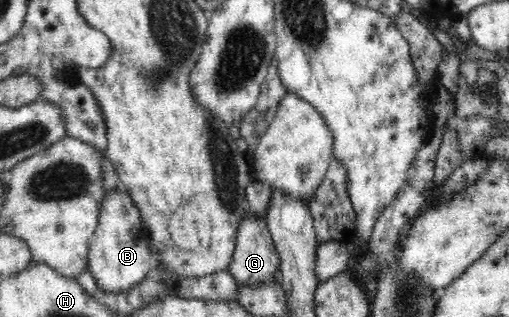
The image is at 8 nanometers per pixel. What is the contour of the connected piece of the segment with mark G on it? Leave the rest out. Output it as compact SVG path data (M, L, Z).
M249 213L244 216L238 224L238 232L236 232L236 250L230 262L229 271L234 275L238 284L246 286L246 284L265 284L272 282L280 272L280 257L265 219L258 218L257 216Z

